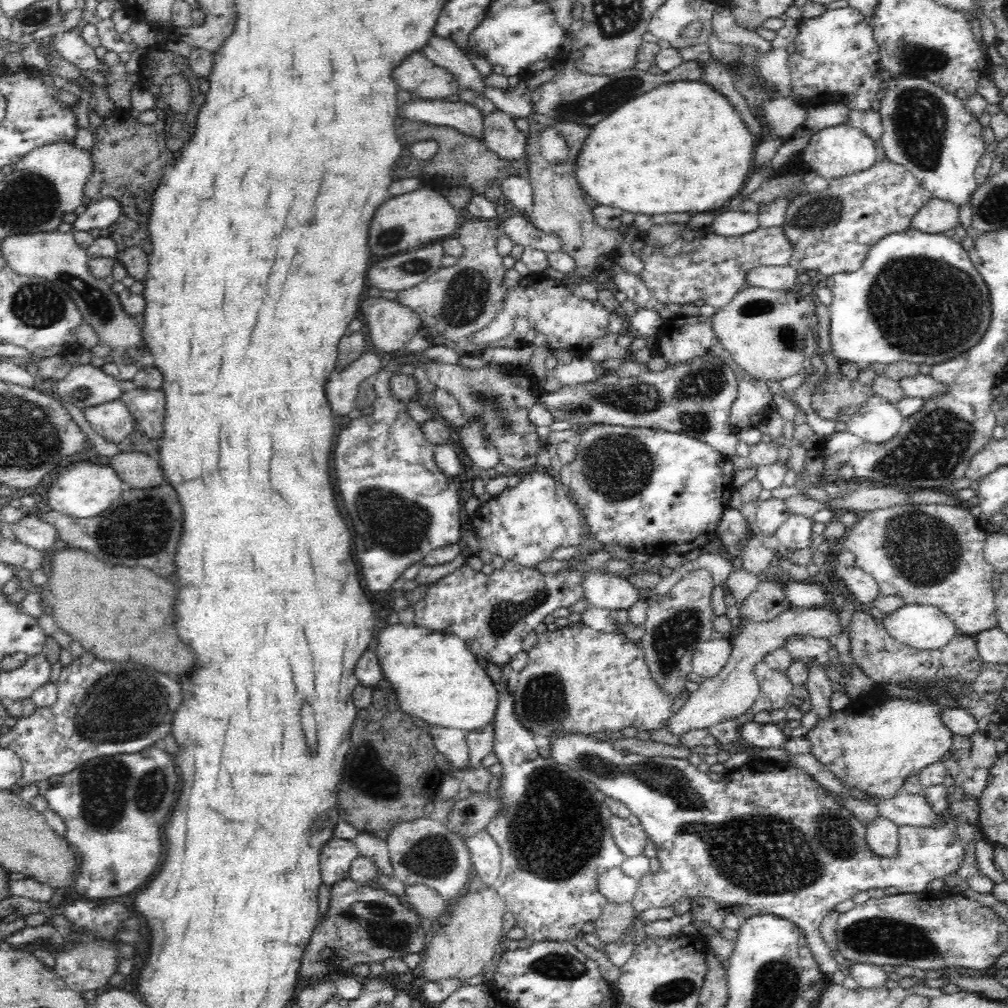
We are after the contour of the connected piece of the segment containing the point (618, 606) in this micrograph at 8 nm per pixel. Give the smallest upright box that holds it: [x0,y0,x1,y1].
[586,572,642,612]

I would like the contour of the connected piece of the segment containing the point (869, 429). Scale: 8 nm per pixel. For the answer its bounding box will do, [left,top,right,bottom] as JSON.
[848,396,906,444]

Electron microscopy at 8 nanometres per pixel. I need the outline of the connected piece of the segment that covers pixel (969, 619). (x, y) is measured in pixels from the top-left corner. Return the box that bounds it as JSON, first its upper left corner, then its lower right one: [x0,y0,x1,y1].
[842,504,998,636]

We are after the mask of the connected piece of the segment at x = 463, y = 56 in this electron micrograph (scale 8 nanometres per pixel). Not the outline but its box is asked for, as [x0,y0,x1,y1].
[420,34,486,94]

